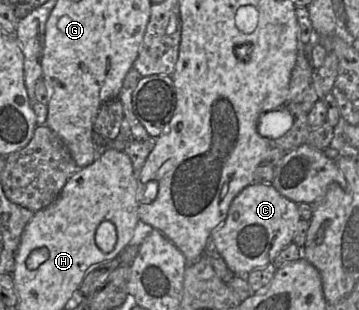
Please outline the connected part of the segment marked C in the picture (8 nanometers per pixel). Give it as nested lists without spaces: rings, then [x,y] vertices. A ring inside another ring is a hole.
[[[251,183],[232,200],[226,219],[210,236],[210,246],[236,276],[246,277],[250,272],[273,263],[275,257],[293,242],[300,219],[298,205],[281,195],[272,184]]]

